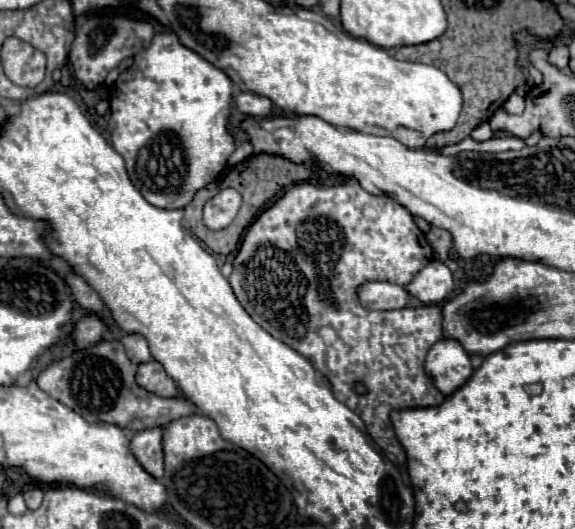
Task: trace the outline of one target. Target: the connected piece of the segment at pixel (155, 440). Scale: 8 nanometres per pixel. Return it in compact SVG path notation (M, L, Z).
M150 428L138 432L130 440L130 450L134 458L138 458L138 464L154 478L162 478L164 466L162 466L162 428Z

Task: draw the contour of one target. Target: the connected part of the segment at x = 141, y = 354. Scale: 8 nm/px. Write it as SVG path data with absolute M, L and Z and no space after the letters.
M126 334L122 338L122 344L126 346L126 354L128 354L128 358L134 364L142 364L142 362L152 360L150 348L148 348L148 342L146 342L144 336L140 336L140 334Z

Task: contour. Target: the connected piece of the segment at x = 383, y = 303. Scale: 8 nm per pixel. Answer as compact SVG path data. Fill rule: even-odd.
M366 282L358 288L358 300L368 310L396 310L406 306L408 292L390 282Z

